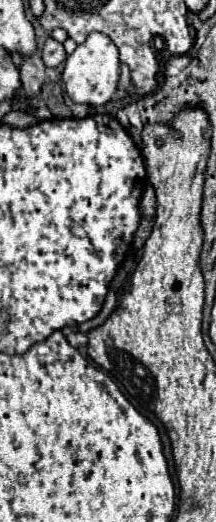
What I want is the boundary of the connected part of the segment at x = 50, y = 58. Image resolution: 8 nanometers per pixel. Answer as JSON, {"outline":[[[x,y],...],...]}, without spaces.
{"outline":[[[47,37],[45,47],[43,47],[43,61],[45,61],[45,65],[47,67],[57,67],[61,61],[65,61],[65,57],[67,57],[67,53],[65,53],[63,45],[57,43],[55,39]]]}

